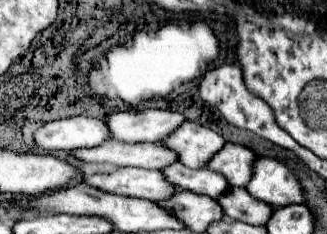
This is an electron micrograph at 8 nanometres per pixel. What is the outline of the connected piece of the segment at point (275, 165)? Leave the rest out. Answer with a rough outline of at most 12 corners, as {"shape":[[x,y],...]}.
{"shape":[[255,158],[245,190],[273,208],[303,202],[295,174]]}

